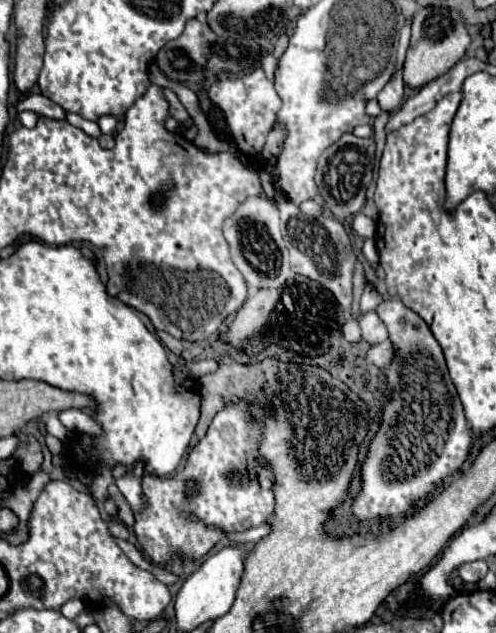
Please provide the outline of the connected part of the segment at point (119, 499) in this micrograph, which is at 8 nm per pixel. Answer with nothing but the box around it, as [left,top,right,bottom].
[108,484,134,526]

